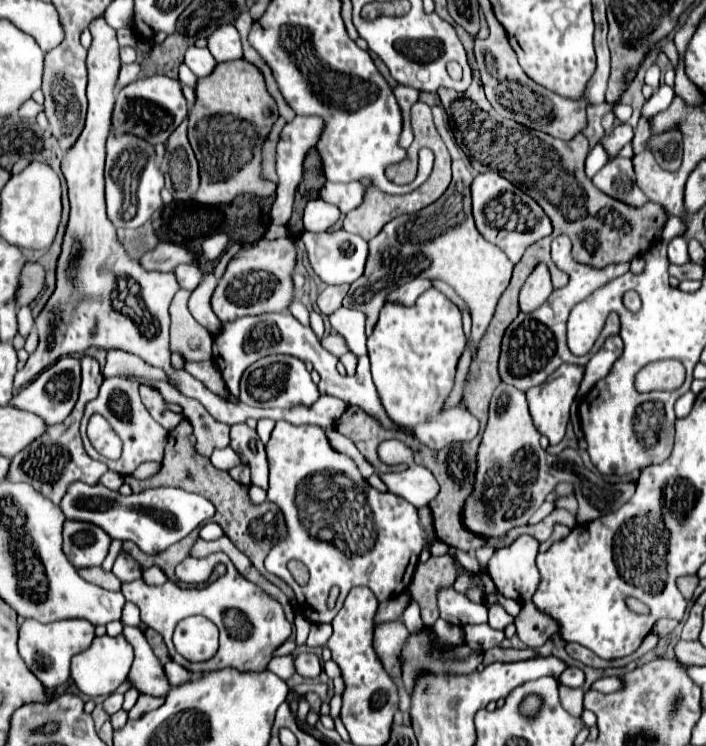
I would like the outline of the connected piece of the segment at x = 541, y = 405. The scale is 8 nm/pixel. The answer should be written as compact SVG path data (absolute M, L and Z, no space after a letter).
M565 364L557 372L553 372L553 376L549 376L545 384L535 386L535 388L527 390L527 394L525 394L531 420L533 420L535 428L539 430L539 434L549 438L549 444L559 444L561 438L565 436L565 426L569 422L569 408L573 404L573 398L577 396L579 384L581 384L581 370L583 370L583 366Z

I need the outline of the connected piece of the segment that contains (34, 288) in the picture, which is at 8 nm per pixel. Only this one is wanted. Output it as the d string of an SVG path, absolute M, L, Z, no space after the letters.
M27 262L23 272L21 272L21 286L17 290L17 304L19 308L21 306L27 306L43 288L43 268L39 264L33 264L33 262Z

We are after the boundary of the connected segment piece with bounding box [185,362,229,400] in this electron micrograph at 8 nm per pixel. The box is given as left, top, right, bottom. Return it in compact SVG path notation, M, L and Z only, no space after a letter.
M187 362L185 364L185 370L197 378L199 382L205 384L205 388L209 388L213 394L219 394L221 398L229 400L229 392L225 390L225 384L223 384L223 379L221 372L215 365L215 362Z

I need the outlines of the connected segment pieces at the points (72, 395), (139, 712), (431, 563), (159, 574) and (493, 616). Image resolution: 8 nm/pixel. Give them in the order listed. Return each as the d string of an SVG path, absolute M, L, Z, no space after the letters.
M63 356L51 368L43 370L31 384L27 384L25 388L21 388L11 398L9 404L11 406L17 406L19 410L27 410L27 412L37 414L39 418L43 418L43 422L59 424L73 410L73 406L77 402L79 384L81 384L81 364L79 364L79 358L75 358L75 356Z
M139 696L137 698L137 704L129 710L129 718L131 720L135 720L135 718L141 718L143 714L147 714L147 712L151 712L151 710L155 710L155 708L159 708L163 704L163 696Z
M449 554L443 556L431 556L427 562L419 564L413 580L411 580L411 596L421 608L421 618L425 626L433 626L439 608L437 608L437 594L443 588L451 588L457 578L455 562L449 558Z
M151 566L151 568L143 570L143 576L145 576L145 582L149 582L153 586L159 586L161 582L167 582L167 576L159 566Z
M497 602L493 606L489 606L489 626L491 628L499 628L499 630L505 630L507 624L511 624L513 618L503 610L503 606Z

